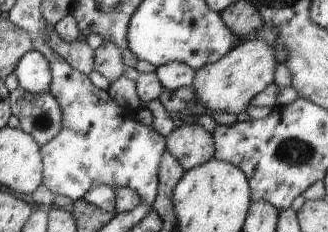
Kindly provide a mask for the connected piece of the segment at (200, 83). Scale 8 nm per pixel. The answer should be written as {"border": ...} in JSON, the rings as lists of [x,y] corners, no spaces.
{"border":[[[242,39],[231,52],[221,57],[221,60],[197,70],[191,87],[195,89],[197,102],[202,103],[209,111],[237,116],[239,113],[247,112],[253,97],[273,84],[275,63],[275,55],[265,41]]]}

